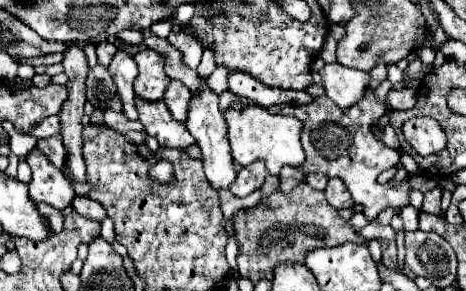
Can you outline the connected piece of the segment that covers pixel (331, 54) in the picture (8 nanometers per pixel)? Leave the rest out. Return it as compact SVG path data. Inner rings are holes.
M328 35L328 39L324 41L324 47L320 51L320 59L324 59L324 63L336 61L336 39L332 35Z

